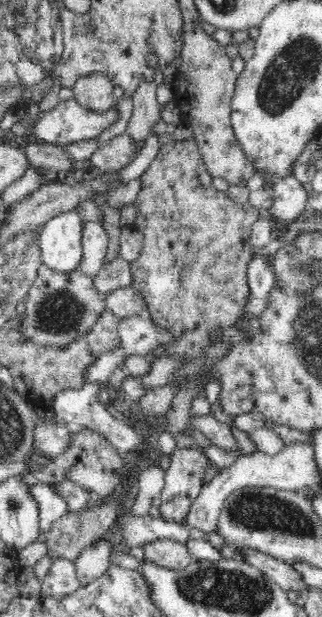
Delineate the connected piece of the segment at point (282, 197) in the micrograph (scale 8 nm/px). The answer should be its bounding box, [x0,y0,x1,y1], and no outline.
[269,173,306,228]

